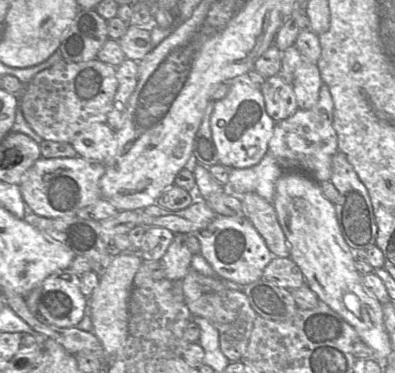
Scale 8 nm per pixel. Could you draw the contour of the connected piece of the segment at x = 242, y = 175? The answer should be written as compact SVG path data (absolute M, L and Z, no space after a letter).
M268 150L257 165L249 168L232 168L229 172L229 181L223 187L226 192L237 197L253 192L272 203L276 182L283 172L282 167Z

